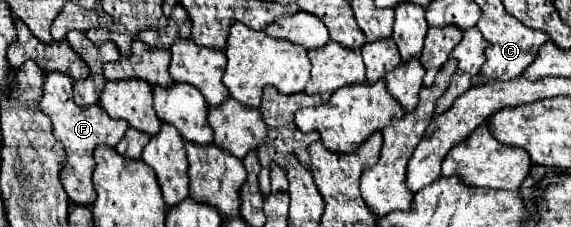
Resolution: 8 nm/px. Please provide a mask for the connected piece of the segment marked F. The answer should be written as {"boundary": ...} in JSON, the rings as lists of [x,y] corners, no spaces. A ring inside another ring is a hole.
{"boundary":[[[49,73],[45,75],[43,81],[43,99],[41,99],[41,109],[45,115],[51,117],[53,121],[53,129],[55,129],[55,137],[63,143],[65,153],[67,153],[67,165],[61,173],[61,181],[63,187],[69,195],[69,201],[73,205],[87,205],[91,207],[95,201],[95,189],[93,189],[93,169],[95,169],[95,159],[93,159],[93,151],[101,145],[107,147],[115,147],[115,143],[121,141],[121,137],[127,131],[127,121],[123,119],[111,119],[107,117],[107,113],[103,113],[101,107],[93,105],[87,109],[81,109],[79,105],[75,105],[73,101],[73,91],[71,91],[71,79],[63,73]]]}

